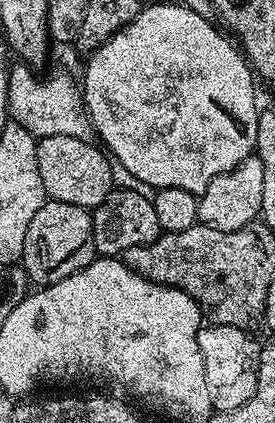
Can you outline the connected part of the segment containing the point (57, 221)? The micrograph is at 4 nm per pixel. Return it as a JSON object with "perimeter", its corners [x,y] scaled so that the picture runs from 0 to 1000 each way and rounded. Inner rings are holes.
{"perimeter":[[[164,470],[153,496],[124,506],[95,544],[80,634],[98,660],[131,676],[225,667],[225,657],[255,657],[255,648],[284,648],[327,629],[353,605],[331,499],[298,487],[255,487],[255,478]]]}

